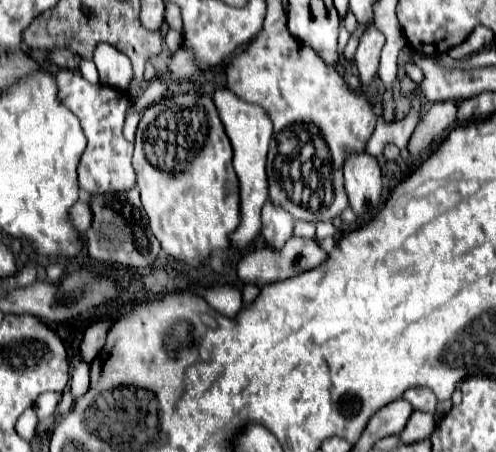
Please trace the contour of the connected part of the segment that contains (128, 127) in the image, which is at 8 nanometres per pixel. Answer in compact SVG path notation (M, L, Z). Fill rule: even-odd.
M129 113L127 119L125 119L125 127L123 127L123 135L129 143L135 143L135 129L137 129L137 123L139 123L139 115L135 113Z

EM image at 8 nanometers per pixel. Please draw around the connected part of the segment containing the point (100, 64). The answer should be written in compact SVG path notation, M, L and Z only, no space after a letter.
M101 43L95 49L93 55L93 63L97 65L99 71L99 81L101 85L109 85L115 89L125 91L133 79L133 67L129 57L125 57L125 53L117 51L115 47Z

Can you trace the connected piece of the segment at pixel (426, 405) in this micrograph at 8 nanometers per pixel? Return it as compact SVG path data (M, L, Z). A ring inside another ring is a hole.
M413 387L409 391L405 391L403 399L407 399L413 409L419 409L419 411L427 411L427 413L435 413L435 405L437 405L437 397L431 389L427 387Z

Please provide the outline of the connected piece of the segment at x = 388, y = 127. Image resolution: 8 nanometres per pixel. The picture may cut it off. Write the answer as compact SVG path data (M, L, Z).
M414 95L411 98L410 112L401 120L393 121L393 123L385 123L383 119L377 121L375 133L371 135L371 139L367 141L365 151L373 157L383 155L385 145L394 144L398 148L406 148L418 122L419 112L421 111L421 97Z

